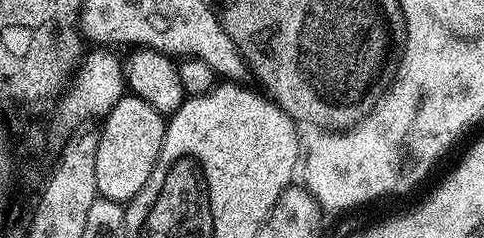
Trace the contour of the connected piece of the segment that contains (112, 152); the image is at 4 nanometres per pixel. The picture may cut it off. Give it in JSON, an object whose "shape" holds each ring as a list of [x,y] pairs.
{"shape":[[[123,95],[105,114],[103,125],[100,125],[98,146],[96,147],[96,187],[98,196],[113,201],[129,203],[148,183],[152,167],[160,155],[164,143],[167,118],[156,112],[144,99],[133,95]]]}

